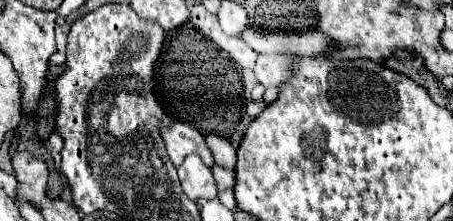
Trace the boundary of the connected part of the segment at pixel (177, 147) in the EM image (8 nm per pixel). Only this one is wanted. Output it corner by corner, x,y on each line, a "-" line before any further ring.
174,123
170,127
162,127
160,133
164,137
168,155
170,155
172,163
176,167
180,167
182,161
186,159
186,155
190,155
190,153
200,155
200,159
204,161
206,167
214,165
212,151
204,143
204,135
198,129
194,129
192,125
188,125
188,123

